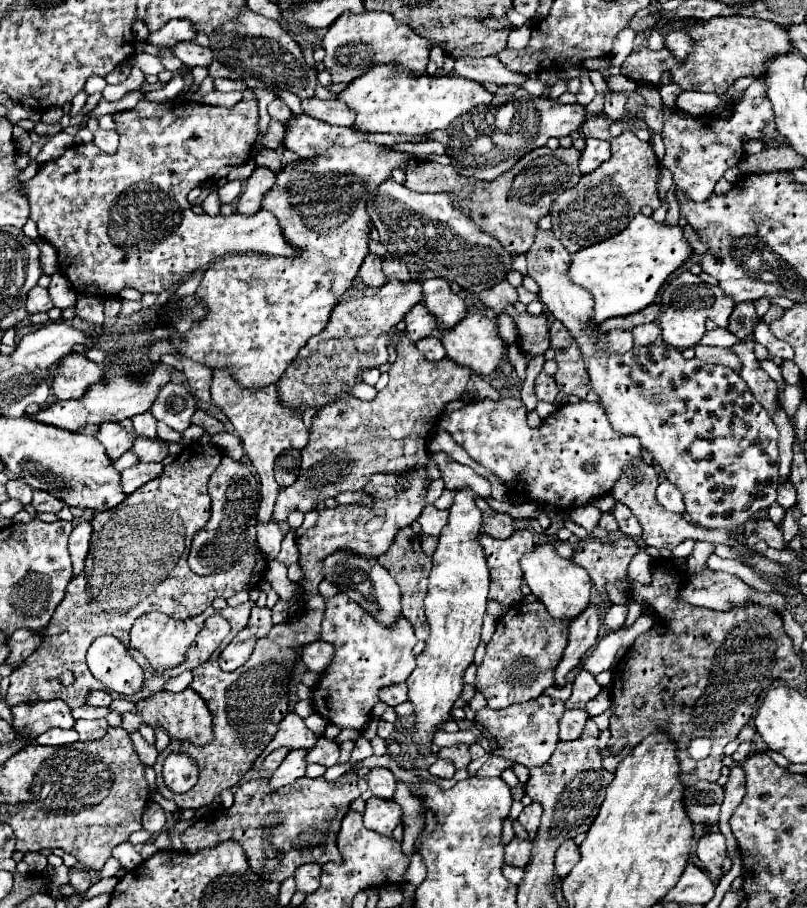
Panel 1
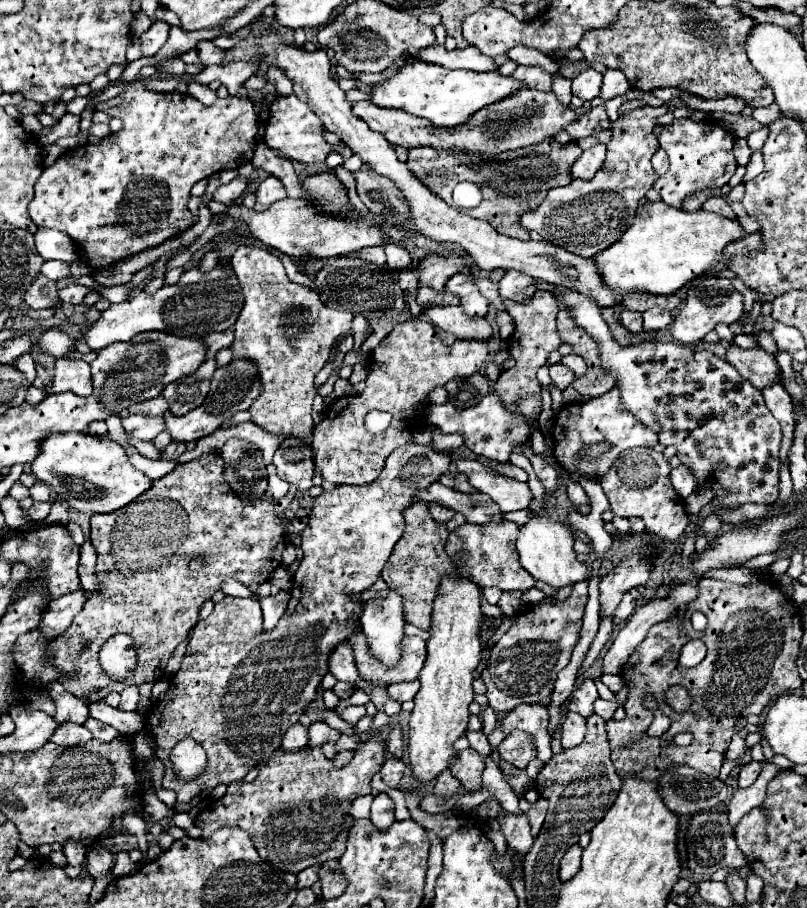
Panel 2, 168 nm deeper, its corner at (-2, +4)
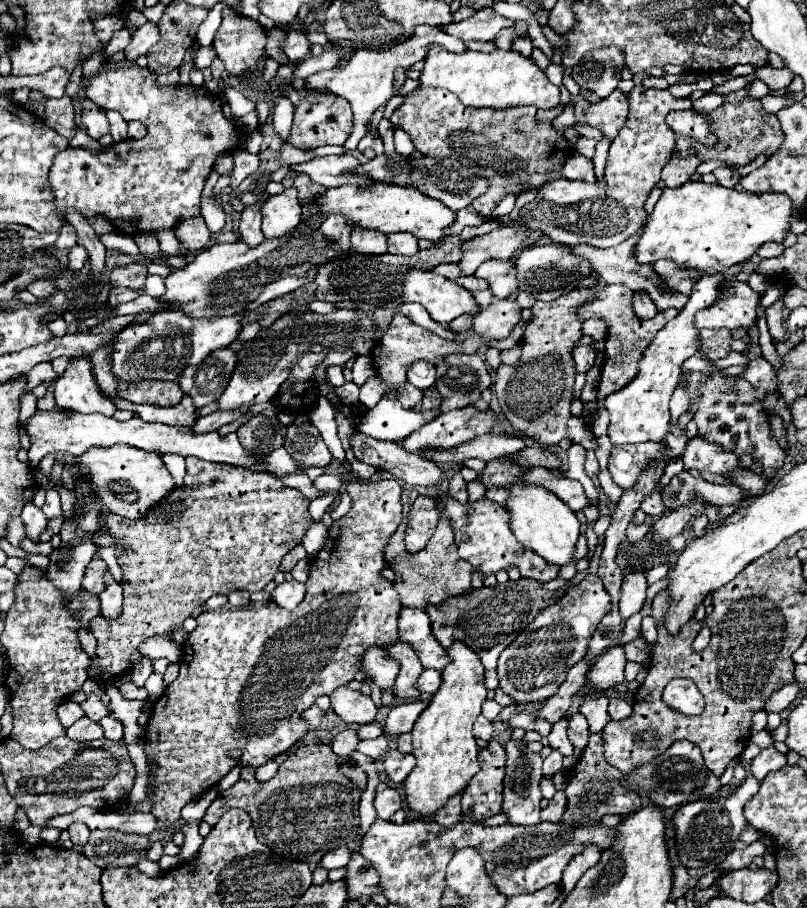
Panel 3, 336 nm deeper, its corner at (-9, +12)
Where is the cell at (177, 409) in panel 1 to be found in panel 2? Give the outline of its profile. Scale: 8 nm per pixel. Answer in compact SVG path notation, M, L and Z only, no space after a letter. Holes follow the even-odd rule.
M184 376L184 380L176 380L176 382L168 384L164 388L162 396L168 400L172 414L184 416L204 402L204 398L208 394L208 386L210 386L208 380L198 382L192 376Z

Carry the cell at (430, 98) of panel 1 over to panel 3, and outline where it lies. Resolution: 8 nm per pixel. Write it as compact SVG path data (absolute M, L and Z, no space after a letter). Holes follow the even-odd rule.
M433 44L425 68L419 78L421 88L441 86L459 96L465 106L473 108L509 108L519 104L533 104L537 108L549 110L559 106L559 88L549 82L547 74L529 58L517 50L493 50L493 52L461 52L453 54L439 44Z

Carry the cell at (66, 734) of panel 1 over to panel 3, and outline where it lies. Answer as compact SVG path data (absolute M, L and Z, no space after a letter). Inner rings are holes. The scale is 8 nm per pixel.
M81 718L73 726L67 728L67 738L75 740L75 742L97 740L97 738L103 738L103 728L97 722L89 720L89 718Z

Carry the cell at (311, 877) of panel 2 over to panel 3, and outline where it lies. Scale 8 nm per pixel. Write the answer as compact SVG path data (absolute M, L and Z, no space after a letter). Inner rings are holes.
M341 846L341 848L337 848L337 850L327 852L319 864L321 864L323 868L327 868L327 870L333 870L333 868L345 868L347 862L349 862L349 858L351 858L349 846Z

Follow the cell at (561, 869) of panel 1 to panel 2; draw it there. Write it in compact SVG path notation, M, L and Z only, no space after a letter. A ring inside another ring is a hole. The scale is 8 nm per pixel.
M574 844L574 846L568 848L568 852L564 854L564 858L560 862L560 874L558 876L560 876L562 882L570 880L578 872L578 868L580 868L580 856L582 856L582 848L578 844Z

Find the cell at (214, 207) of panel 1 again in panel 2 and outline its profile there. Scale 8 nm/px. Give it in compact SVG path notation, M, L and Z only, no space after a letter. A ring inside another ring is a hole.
M236 178L230 184L220 186L214 192L214 200L216 202L222 202L222 204L232 204L236 198L240 198L244 194L244 190L246 190L246 182L242 178Z

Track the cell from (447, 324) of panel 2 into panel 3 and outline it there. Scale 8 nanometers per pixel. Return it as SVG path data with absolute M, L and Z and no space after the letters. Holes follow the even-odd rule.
M409 268L403 278L401 300L421 304L429 312L429 316L439 324L449 324L463 312L465 314L479 312L477 302L463 286L431 270L423 272L417 268Z

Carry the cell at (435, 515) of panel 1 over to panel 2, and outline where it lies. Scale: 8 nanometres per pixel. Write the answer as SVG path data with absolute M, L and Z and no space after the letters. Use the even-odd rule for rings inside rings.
M430 504L430 516L438 522L438 524L446 524L448 520L452 520L456 512L446 508L446 506L440 506L440 504Z

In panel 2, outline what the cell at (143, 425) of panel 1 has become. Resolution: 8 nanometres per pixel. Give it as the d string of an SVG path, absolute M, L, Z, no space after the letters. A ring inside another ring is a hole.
M158 396L146 402L138 402L128 410L130 414L140 414L140 416L162 416L168 410L168 402L164 400L164 396Z

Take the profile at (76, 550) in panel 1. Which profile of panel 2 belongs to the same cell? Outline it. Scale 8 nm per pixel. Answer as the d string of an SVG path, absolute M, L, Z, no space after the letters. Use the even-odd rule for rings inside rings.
M84 540L84 544L80 546L80 564L78 564L78 576L84 590L98 590L94 566L96 566L96 550L90 540Z

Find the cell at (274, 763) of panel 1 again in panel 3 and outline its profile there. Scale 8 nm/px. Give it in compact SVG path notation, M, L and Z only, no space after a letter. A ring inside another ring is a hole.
M313 704L313 706L303 714L303 718L305 718L305 722L309 722L309 726L311 726L311 728L315 728L315 726L321 722L323 714L325 714L325 712L323 712L317 704Z

